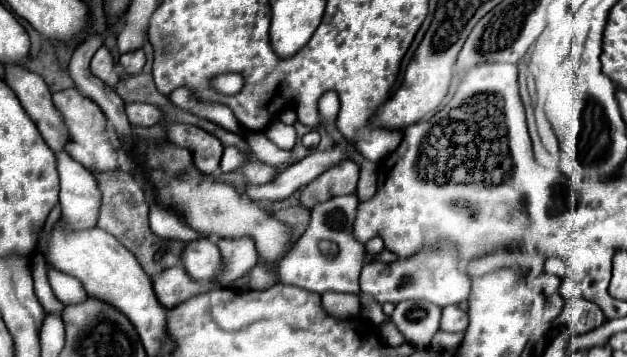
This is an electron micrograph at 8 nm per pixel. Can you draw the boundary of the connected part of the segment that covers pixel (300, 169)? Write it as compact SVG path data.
M338 146L324 150L324 152L312 152L312 156L306 156L304 160L300 160L300 162L292 164L290 168L286 168L284 172L280 172L280 176L274 182L264 184L264 186L248 186L246 194L254 202L286 200L296 190L308 186L324 170L328 170L330 166L334 166L338 160L344 160L344 158L346 158L346 154Z

